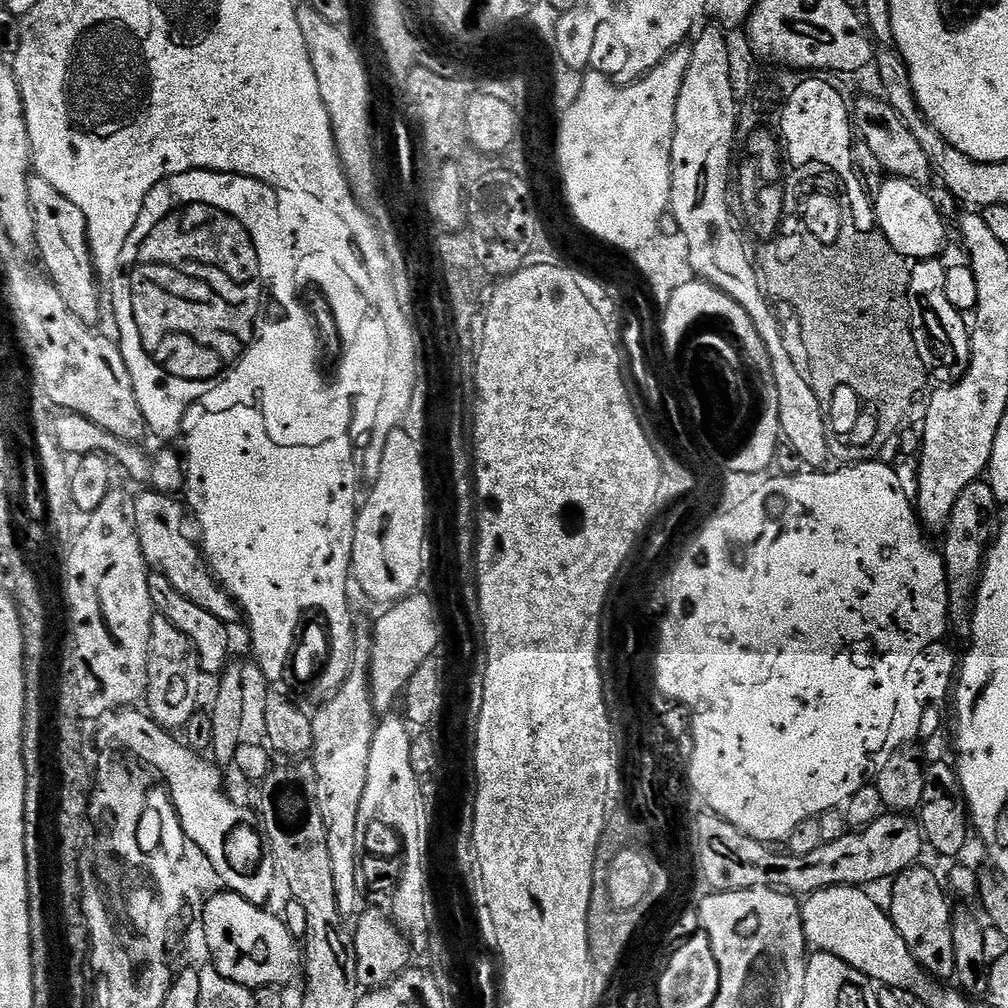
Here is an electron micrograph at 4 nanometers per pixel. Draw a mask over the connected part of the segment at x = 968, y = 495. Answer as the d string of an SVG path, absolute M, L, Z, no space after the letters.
M977 482L962 490L947 522L946 531L943 533L945 536L942 555L944 568L948 571L948 611L953 621L969 619L986 553L994 539L992 515L996 508L998 501L994 498L992 487L986 482Z

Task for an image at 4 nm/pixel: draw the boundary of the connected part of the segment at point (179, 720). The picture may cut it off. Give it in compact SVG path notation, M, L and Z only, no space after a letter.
M156 614L152 617L152 633L148 647L148 690L146 711L163 728L180 730L192 720L196 712L196 699L200 696L200 659L198 650L174 622Z

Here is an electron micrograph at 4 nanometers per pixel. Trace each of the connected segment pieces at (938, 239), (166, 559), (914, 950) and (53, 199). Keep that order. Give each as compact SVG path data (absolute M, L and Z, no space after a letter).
M888 178L874 197L876 221L882 234L886 234L897 254L909 262L923 262L939 257L939 252L944 248L944 239L948 236L944 229L945 217L934 206L931 195L920 188L923 187L911 180Z
M153 490L141 492L144 493L136 500L136 512L134 508L134 523L145 560L155 571L170 578L170 586L174 586L174 590L178 590L186 598L202 602L204 607L217 613L225 626L232 626L236 619L239 621L242 616L239 606L220 585L220 581L212 575L203 551L197 545L195 548L190 541L184 540L185 505L181 501L180 505L179 499L171 495Z
M920 867L907 868L904 872L899 872L891 881L892 907L890 915L894 926L898 930L898 934L902 934L910 954L914 954L914 958L920 963L920 967L924 969L925 973L929 977L937 976L940 979L937 981L948 982L956 975L956 967L954 966L954 934L952 933L952 913L954 908L953 905L948 905L948 900L944 897L946 888L942 883L941 877L939 880L930 869Z
M35 174L29 175L28 193L30 206L34 214L34 230L36 231L35 251L40 252L40 260L47 279L62 294L62 302L70 306L83 324L89 326L99 325L100 320L100 287L101 281L92 264L92 251L88 245L88 227L86 218L70 198L58 194L46 178Z

